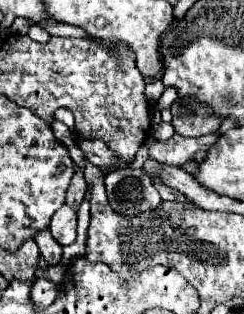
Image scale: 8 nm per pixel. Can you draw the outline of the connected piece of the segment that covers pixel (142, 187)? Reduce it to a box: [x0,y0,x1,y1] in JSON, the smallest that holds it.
[106,168,162,214]

